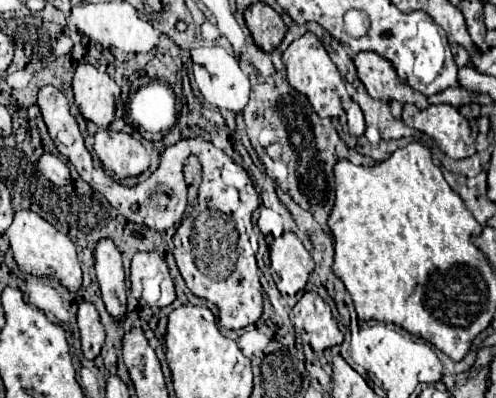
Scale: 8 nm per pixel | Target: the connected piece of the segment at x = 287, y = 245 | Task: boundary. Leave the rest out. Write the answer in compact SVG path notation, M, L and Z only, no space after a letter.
M284 233L270 247L271 273L284 297L300 293L314 269L314 259L296 233Z

